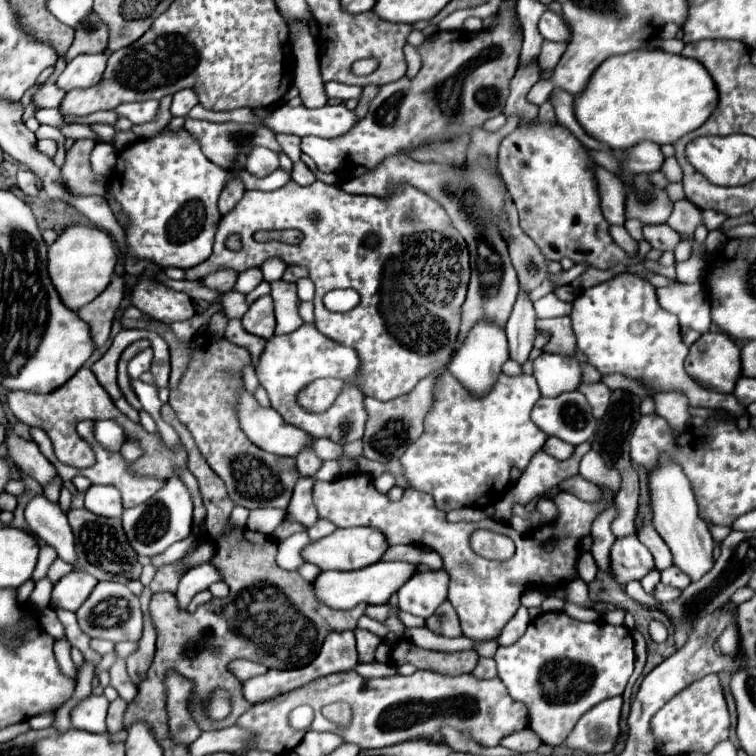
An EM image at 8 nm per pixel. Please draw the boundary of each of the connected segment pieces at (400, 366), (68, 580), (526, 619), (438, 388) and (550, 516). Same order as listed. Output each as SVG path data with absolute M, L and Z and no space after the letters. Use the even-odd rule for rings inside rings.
M288 181L284 187L270 193L246 191L236 209L232 209L228 217L222 217L212 255L204 263L188 269L184 279L200 281L220 269L232 269L236 273L242 273L246 269L260 267L270 257L280 257L286 265L302 265L310 271L310 277L316 285L316 329L328 339L356 349L360 357L356 385L364 395L380 401L390 401L400 395L406 395L420 379L428 377L436 369L442 369L452 359L460 331L462 303L466 299L470 281L468 249L466 241L454 229L444 209L426 193L420 193L418 189L400 189L400 193L392 197L392 201L380 201L372 195L350 195L344 189L326 185L322 181L314 181L308 187L300 187L298 183ZM266 229L300 229L304 239L298 245L282 243L282 249L276 249L276 241L256 243L254 233ZM234 233L240 237L240 249L226 247L226 239ZM368 235L378 237L378 243L374 247L366 247L364 239ZM348 287L360 293L358 307L348 313L326 311L322 297L332 289Z
M68 573L64 575L52 589L52 597L50 597L50 607L52 609L66 609L66 611L76 611L86 599L88 593L96 587L96 579L88 573Z
M522 605L522 607L516 611L516 615L512 617L512 621L502 629L502 633L500 633L500 637L498 637L498 643L500 643L500 645L512 645L512 643L516 643L518 637L524 635L528 623L530 623L530 615L528 615L528 609Z
M446 371L438 377L432 395L434 395L434 403L424 417L424 433L400 457L400 465L402 465L404 479L408 481L408 489L416 489L432 495L434 505L444 513L452 509L464 509L464 507L482 509L496 503L510 485L510 467L516 465L520 471L524 471L532 455L540 451L548 439L548 435L540 431L530 419L530 411L534 403L540 399L536 379L526 373L516 377L500 373L496 383L484 397L474 397L460 381L456 381L456 377L450 371Z
M540 499L538 505L536 505L536 509L538 509L538 511L540 511L548 521L554 521L556 515L558 515L558 513L556 513L558 509L556 509L556 505L554 505L552 499Z

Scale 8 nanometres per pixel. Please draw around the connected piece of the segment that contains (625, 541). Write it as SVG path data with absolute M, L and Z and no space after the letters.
M636 535L614 541L610 549L610 577L620 587L626 587L630 581L640 581L652 569L652 553L648 553Z

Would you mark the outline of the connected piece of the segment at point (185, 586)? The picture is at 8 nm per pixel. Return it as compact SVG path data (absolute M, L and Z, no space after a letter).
M204 563L204 565L198 565L198 567L192 567L182 579L180 579L180 585L178 585L178 593L176 593L176 599L178 599L178 607L180 609L186 609L190 599L198 593L198 591L204 591L208 589L212 583L220 581L220 575L216 573L216 569L212 569L212 565Z

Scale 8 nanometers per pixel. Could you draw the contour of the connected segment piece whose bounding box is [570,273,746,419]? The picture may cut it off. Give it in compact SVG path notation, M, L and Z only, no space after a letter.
M632 273L616 275L610 281L582 291L574 301L570 317L578 347L588 357L588 363L594 365L602 375L622 373L640 379L646 387L658 393L682 391L688 395L692 407L722 409L736 419L746 413L746 407L740 405L734 395L708 391L688 377L684 371L688 347L682 343L680 323L676 315L660 309L656 289L648 281Z

